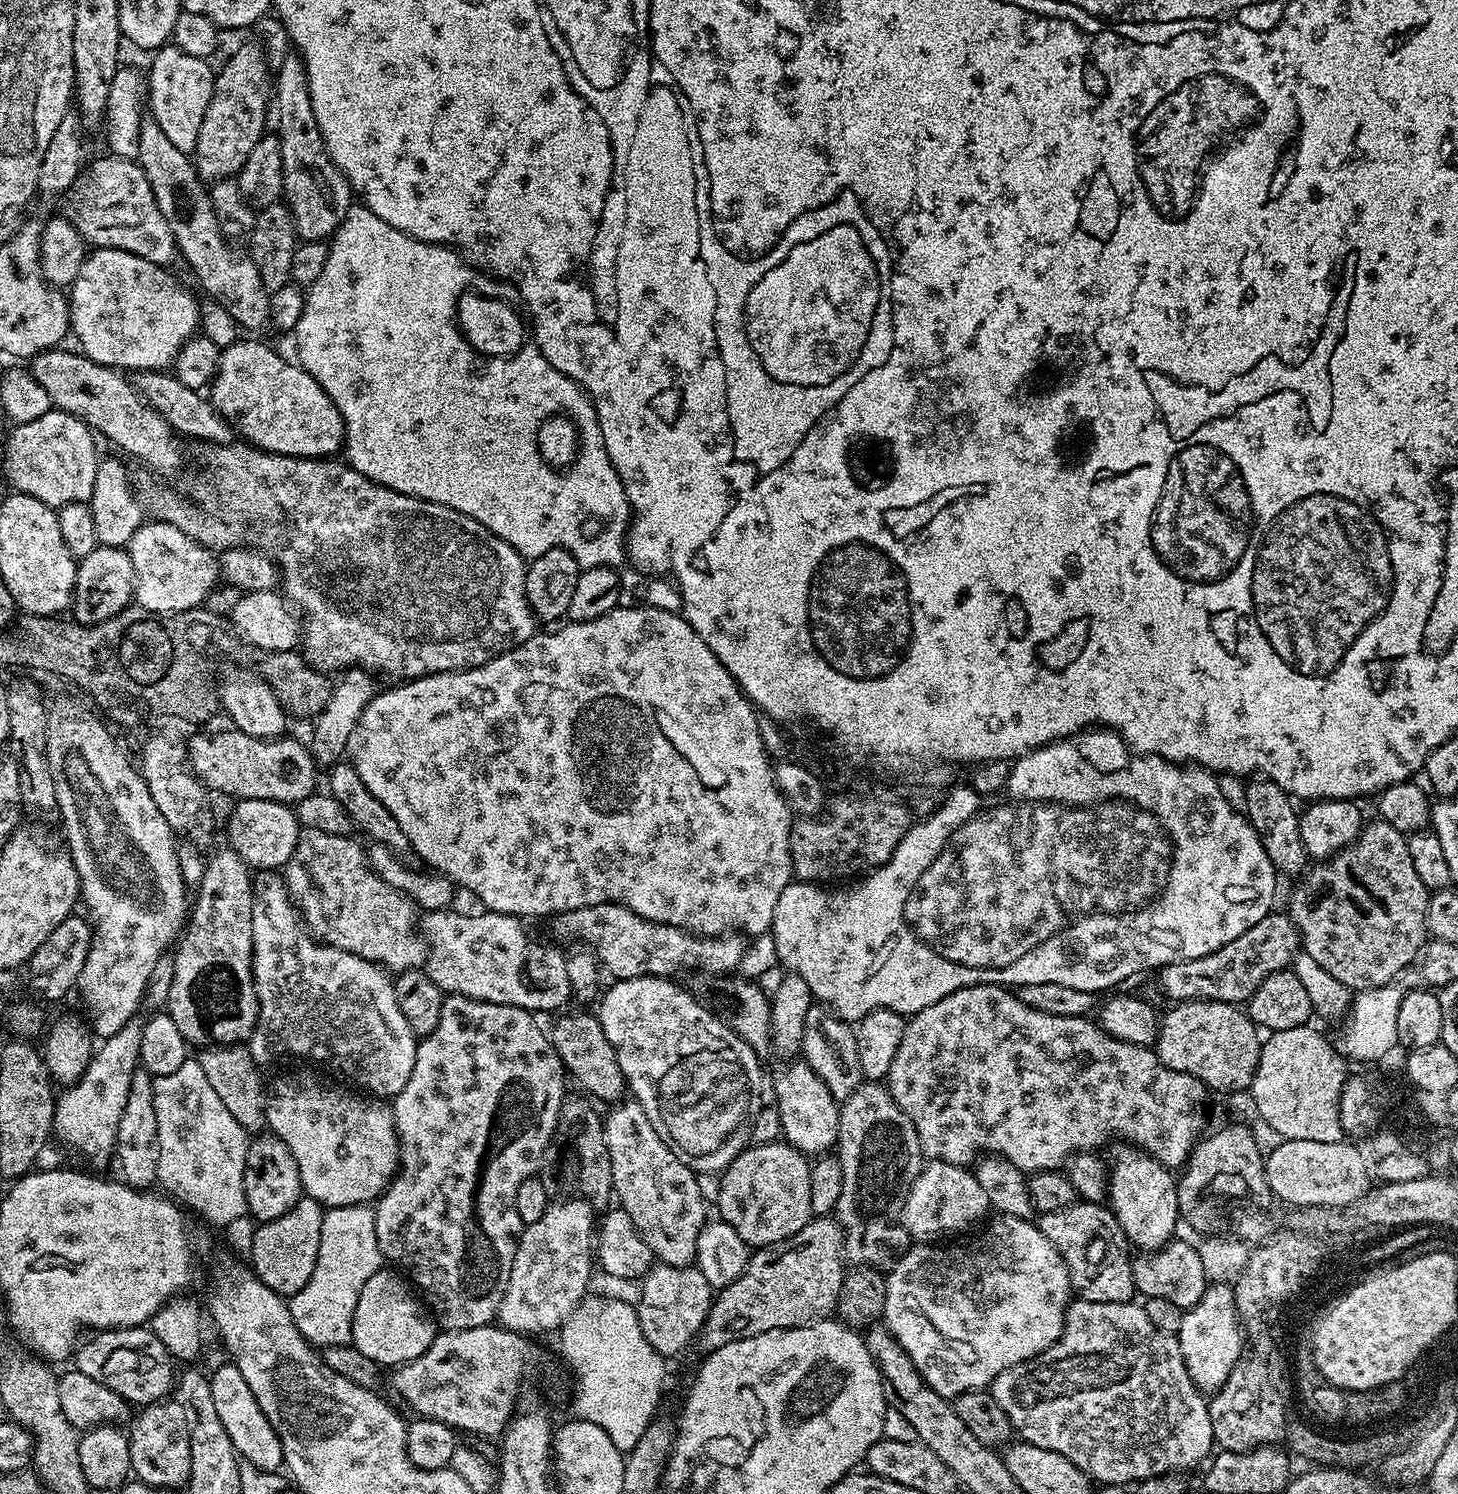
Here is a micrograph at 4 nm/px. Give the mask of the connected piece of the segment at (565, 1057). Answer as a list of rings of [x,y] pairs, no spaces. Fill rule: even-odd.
[[[588,1010],[576,1011],[580,1012],[555,1017],[556,1025],[550,1028],[554,1050],[560,1055],[560,1061],[563,1062],[567,1075],[571,1079],[573,1076],[593,1101],[605,1100],[608,1106],[615,1105],[626,1096],[622,1066],[618,1066],[618,1054],[614,1054],[614,1046],[610,1046],[610,1038],[606,1038],[599,1019],[593,1013],[591,1016]]]

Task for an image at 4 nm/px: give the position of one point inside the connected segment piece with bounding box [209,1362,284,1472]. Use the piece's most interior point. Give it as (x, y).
(255, 1441)

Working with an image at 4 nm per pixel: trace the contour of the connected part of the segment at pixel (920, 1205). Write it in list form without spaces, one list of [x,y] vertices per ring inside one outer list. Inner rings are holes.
[[[931,1160],[916,1176],[904,1200],[901,1225],[917,1243],[935,1243],[940,1238],[958,1234],[989,1213],[989,1199],[983,1193],[975,1173],[963,1165]]]

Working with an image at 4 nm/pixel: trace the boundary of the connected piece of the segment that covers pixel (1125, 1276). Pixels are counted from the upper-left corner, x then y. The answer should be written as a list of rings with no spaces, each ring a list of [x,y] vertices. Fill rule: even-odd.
[[[1077,1202],[1039,1217],[1038,1227],[1066,1262],[1073,1293],[1086,1302],[1126,1303],[1137,1295],[1128,1236],[1111,1207]]]

